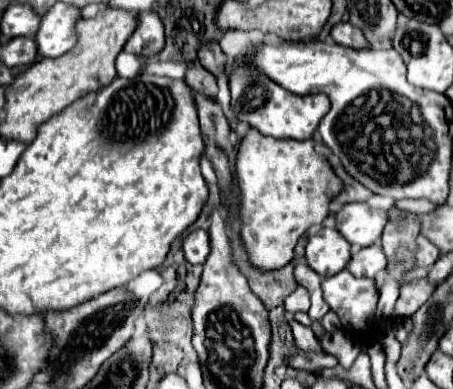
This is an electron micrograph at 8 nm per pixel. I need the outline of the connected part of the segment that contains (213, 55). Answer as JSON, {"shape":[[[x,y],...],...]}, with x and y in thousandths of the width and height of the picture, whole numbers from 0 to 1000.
{"shape":[[[455,108],[437,123],[437,154],[442,165],[464,180],[472,195],[490,190],[499,180],[499,139],[490,134],[486,113],[481,108]]]}

